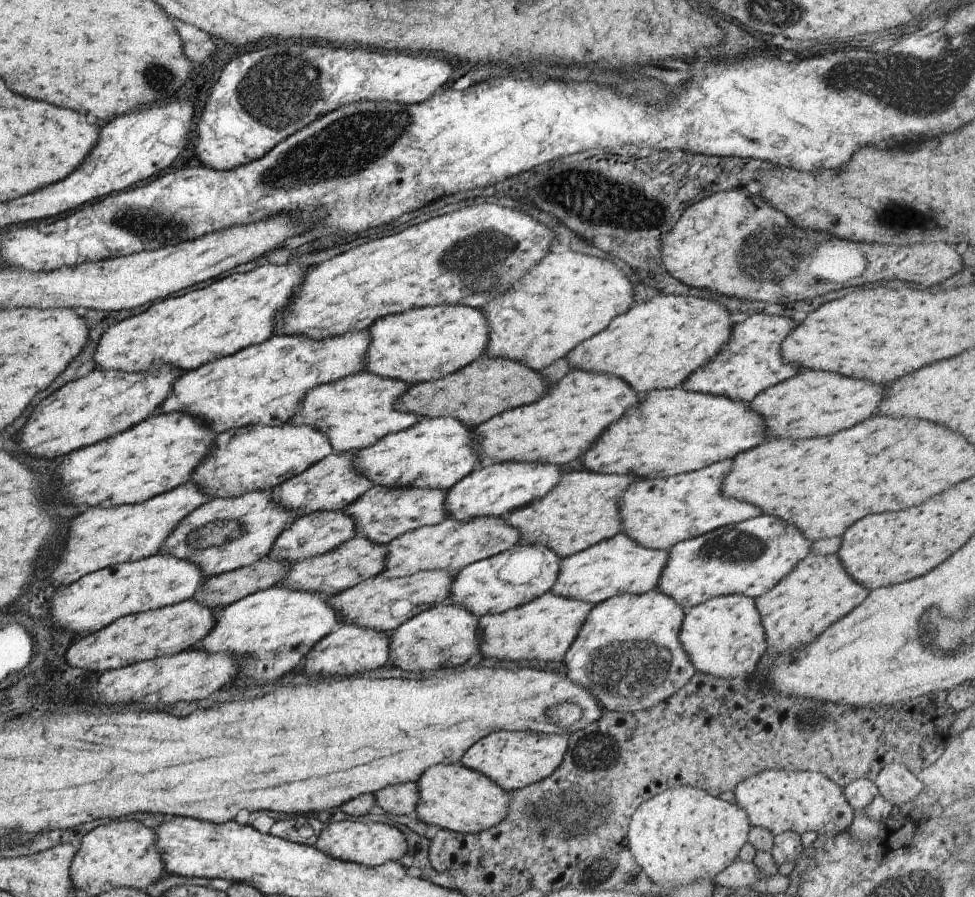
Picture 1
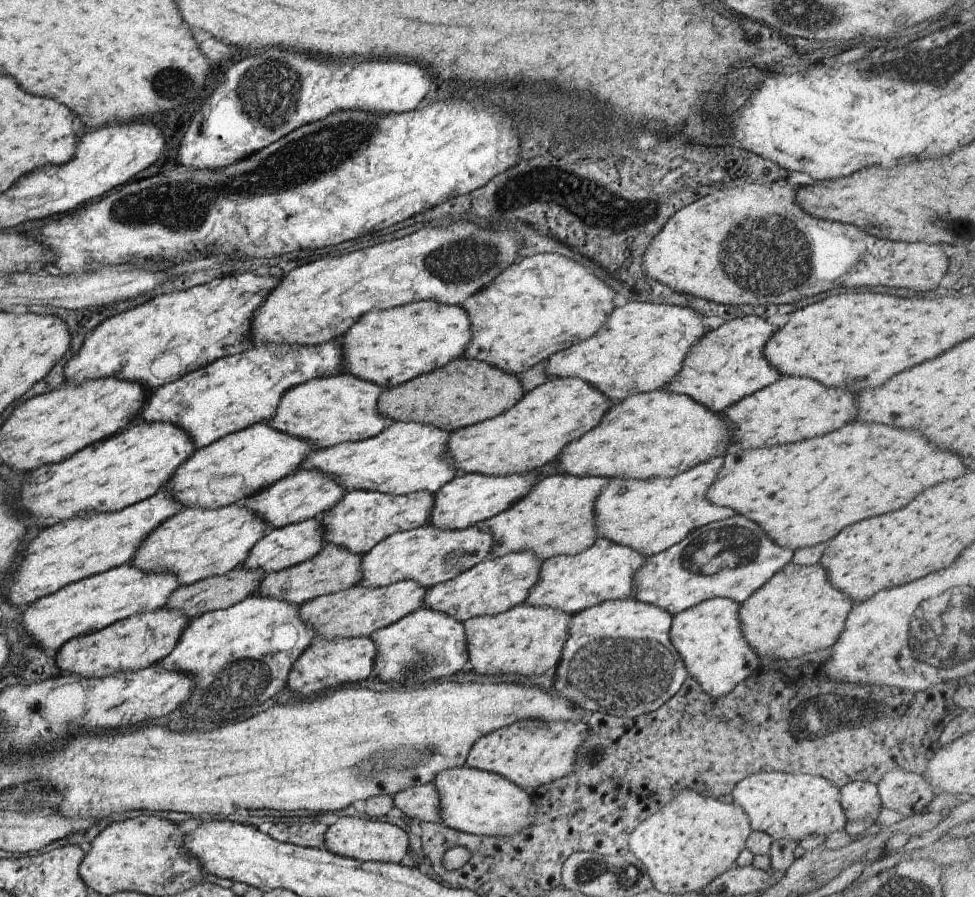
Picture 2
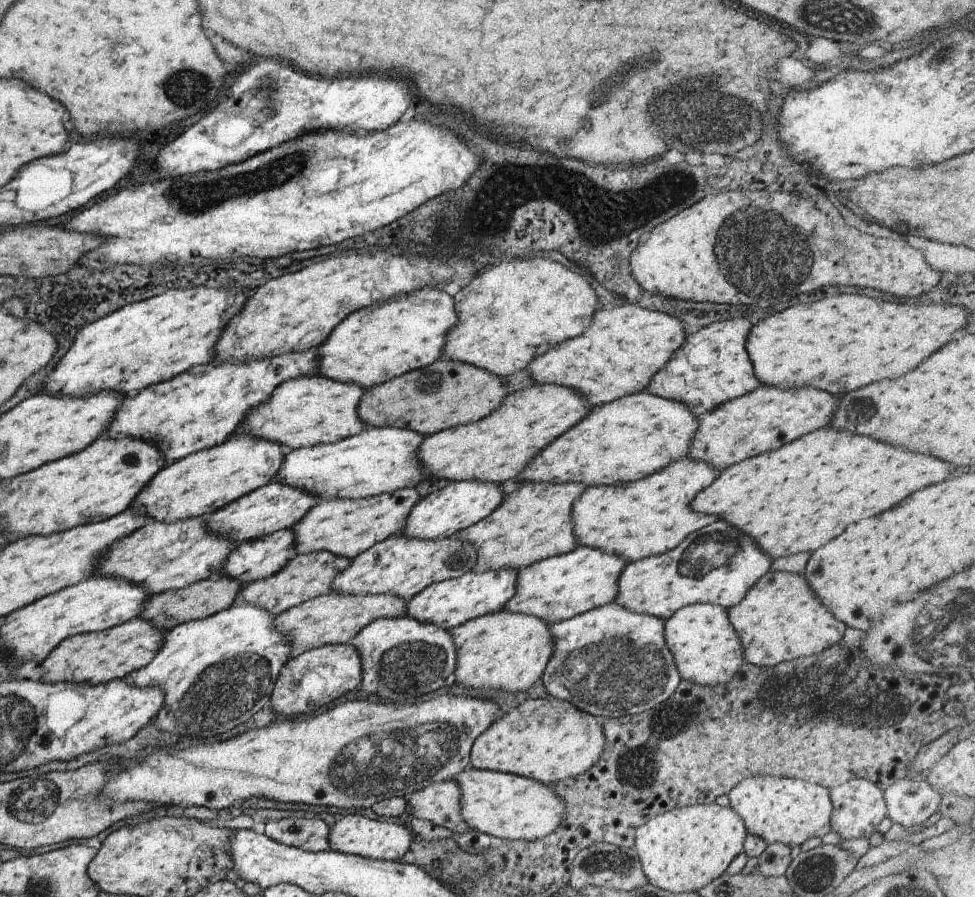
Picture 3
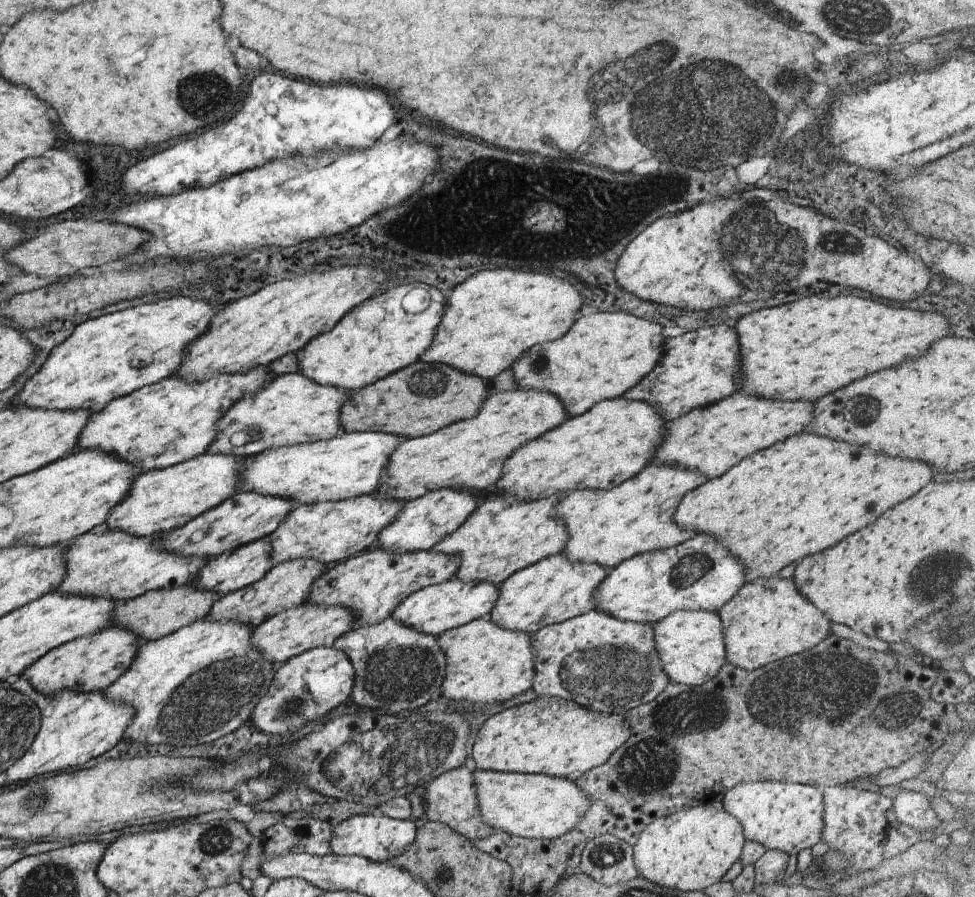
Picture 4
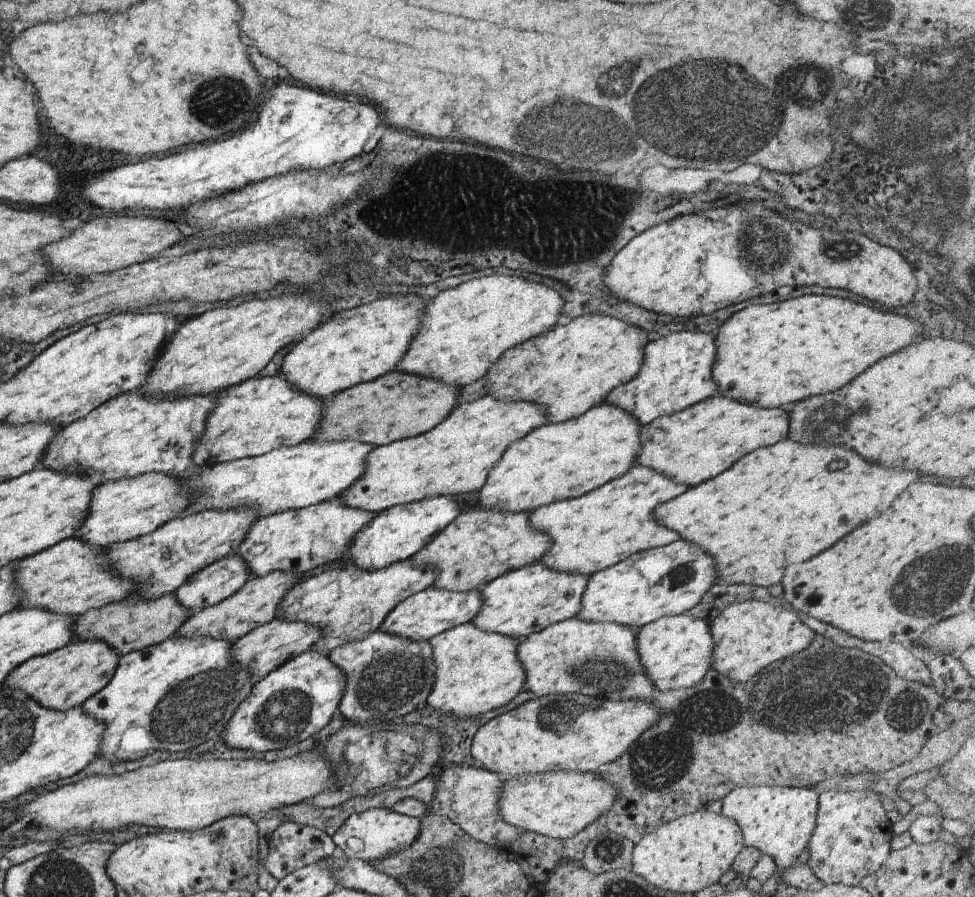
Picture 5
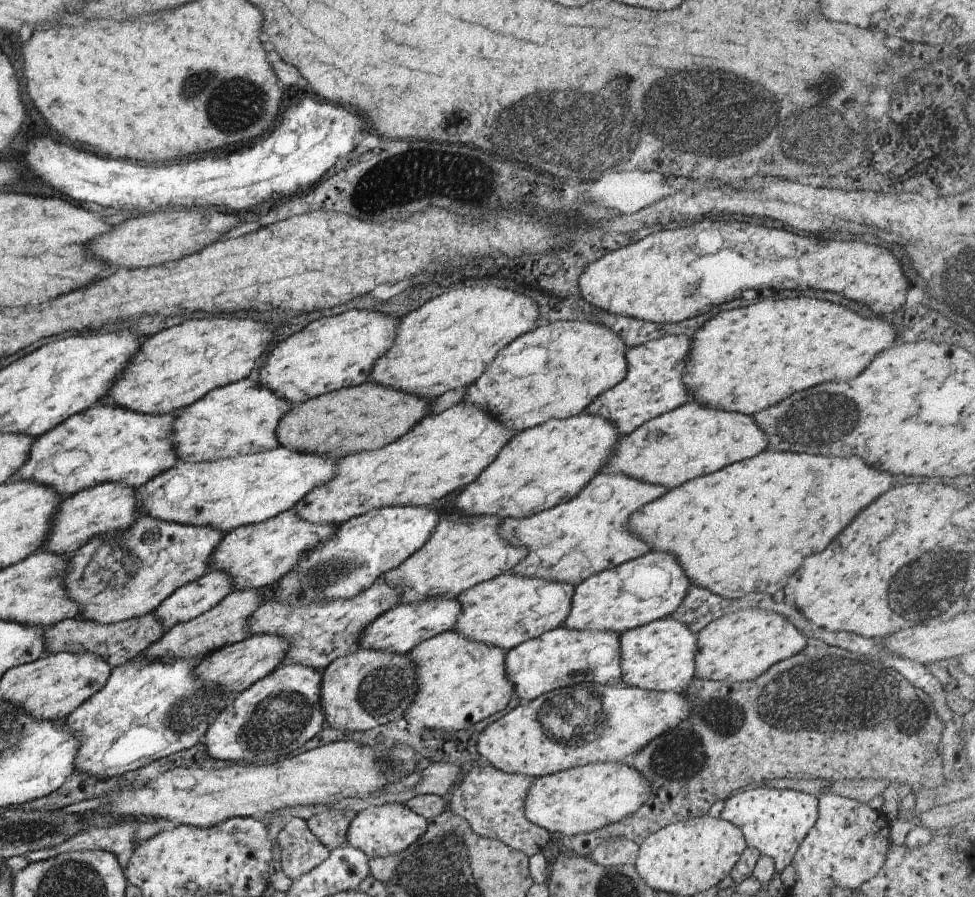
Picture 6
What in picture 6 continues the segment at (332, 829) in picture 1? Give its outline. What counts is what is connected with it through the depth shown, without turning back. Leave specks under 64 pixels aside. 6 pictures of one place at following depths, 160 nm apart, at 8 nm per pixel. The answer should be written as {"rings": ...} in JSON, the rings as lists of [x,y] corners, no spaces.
{"rings":[[[375,801],[364,809],[357,810],[346,832],[346,844],[362,850],[369,859],[388,857],[405,850],[426,831],[426,820],[415,814],[403,802]]]}

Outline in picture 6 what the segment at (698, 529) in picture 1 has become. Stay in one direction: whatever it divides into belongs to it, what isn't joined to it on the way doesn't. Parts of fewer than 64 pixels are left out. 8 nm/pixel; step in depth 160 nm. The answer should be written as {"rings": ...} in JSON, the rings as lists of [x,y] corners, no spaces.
{"rings":[[[595,473],[577,493],[577,496],[570,498],[567,502],[528,517],[500,519],[496,528],[498,537],[514,548],[523,547],[528,550],[527,554],[516,565],[513,565],[511,572],[520,577],[535,577],[549,582],[567,583],[574,587],[591,575],[644,555],[649,552],[648,546],[638,537],[629,534],[626,522],[634,510],[659,498],[665,491],[667,491],[666,488],[662,486],[639,482],[622,474]]]}

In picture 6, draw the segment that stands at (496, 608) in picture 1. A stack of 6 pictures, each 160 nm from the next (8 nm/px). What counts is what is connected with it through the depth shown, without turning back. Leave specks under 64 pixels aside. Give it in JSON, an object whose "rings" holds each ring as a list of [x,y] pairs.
{"rings":[[[425,599],[414,603],[398,602],[393,608],[386,610],[374,618],[361,632],[358,646],[361,650],[372,649],[398,655],[407,655],[420,642],[434,637],[443,631],[451,630],[460,605],[455,599]]]}

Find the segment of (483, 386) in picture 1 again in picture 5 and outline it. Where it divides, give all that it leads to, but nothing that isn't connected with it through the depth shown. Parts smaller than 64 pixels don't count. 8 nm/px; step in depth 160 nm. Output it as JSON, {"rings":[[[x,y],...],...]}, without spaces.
{"rings":[[[391,371],[323,398],[319,422],[307,440],[315,443],[350,440],[378,447],[414,437],[431,430],[459,404],[458,390],[430,378]]]}

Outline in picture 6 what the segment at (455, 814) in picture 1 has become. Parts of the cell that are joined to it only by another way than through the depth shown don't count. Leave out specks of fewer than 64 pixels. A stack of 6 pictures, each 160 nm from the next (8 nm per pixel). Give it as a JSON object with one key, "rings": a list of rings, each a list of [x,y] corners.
{"rings":[[[594,762],[534,778],[524,815],[547,832],[571,836],[603,828],[632,815],[650,795],[650,785],[635,768],[621,762]]]}

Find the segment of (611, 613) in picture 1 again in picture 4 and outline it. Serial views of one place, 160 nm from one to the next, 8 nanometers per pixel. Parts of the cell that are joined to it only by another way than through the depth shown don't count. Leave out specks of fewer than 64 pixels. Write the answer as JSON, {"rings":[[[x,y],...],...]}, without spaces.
{"rings":[[[591,609],[563,622],[544,626],[530,636],[534,675],[531,688],[539,696],[559,697],[600,713],[625,716],[635,706],[651,702],[669,684],[653,646],[652,624],[622,621]]]}

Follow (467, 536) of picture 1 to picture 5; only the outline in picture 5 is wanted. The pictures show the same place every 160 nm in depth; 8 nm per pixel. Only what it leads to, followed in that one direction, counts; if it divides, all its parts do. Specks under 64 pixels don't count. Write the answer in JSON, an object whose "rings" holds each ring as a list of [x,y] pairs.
{"rings":[[[408,559],[395,561],[376,571],[341,566],[305,580],[299,579],[280,598],[273,619],[318,627],[321,636],[309,650],[326,656],[331,649],[360,641],[377,630],[379,623],[398,602],[429,587],[436,576],[434,569],[424,565],[413,567]]]}

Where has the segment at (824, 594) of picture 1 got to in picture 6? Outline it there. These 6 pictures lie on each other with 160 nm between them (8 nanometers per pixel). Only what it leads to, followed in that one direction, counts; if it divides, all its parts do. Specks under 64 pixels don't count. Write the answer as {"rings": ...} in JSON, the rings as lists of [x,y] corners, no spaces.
{"rings":[[[755,608],[738,610],[709,620],[696,634],[694,678],[706,681],[753,680],[771,665],[803,649],[807,640],[780,614]]]}

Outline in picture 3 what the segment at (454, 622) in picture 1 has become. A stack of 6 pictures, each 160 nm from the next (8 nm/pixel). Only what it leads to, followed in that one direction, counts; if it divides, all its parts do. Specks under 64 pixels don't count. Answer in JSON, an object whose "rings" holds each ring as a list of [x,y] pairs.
{"rings":[[[405,615],[373,619],[361,627],[347,644],[357,651],[363,692],[391,702],[413,700],[429,694],[429,690],[451,676],[456,663],[456,650],[447,630]]]}

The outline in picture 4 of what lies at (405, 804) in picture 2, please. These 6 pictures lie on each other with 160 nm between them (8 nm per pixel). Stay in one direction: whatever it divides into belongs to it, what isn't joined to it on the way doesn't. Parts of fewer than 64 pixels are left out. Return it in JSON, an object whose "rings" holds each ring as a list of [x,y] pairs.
{"rings":[[[464,764],[441,773],[431,779],[424,787],[425,794],[422,796],[424,804],[423,820],[446,824],[451,827],[451,830],[462,834],[472,842],[487,838],[495,832],[495,829],[482,821],[476,800],[472,770],[465,767]]]}

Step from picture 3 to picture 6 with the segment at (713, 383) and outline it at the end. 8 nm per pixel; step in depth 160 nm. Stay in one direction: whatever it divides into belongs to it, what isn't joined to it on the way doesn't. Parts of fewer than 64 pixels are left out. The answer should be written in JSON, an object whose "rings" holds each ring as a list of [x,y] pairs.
{"rings":[[[671,335],[631,347],[625,353],[627,368],[623,380],[598,394],[581,413],[603,417],[614,424],[618,433],[626,435],[645,421],[691,400],[690,393],[681,382],[684,360],[689,350],[687,338],[685,335]]]}

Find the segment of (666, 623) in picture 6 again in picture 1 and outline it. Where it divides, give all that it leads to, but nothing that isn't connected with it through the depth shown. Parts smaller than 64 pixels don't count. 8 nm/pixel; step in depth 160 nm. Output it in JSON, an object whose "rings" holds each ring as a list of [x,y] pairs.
{"rings":[[[742,594],[716,596],[685,610],[678,639],[694,670],[711,674],[713,678],[752,676],[760,656],[768,650],[764,630],[755,610],[754,599]]]}

